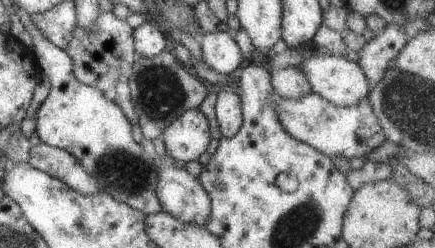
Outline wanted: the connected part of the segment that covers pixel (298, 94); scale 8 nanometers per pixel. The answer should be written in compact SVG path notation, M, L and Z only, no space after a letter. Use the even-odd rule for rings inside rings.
M286 66L282 70L270 73L270 82L278 96L282 98L304 98L313 92L308 82L308 78L304 76L304 70L298 66Z

